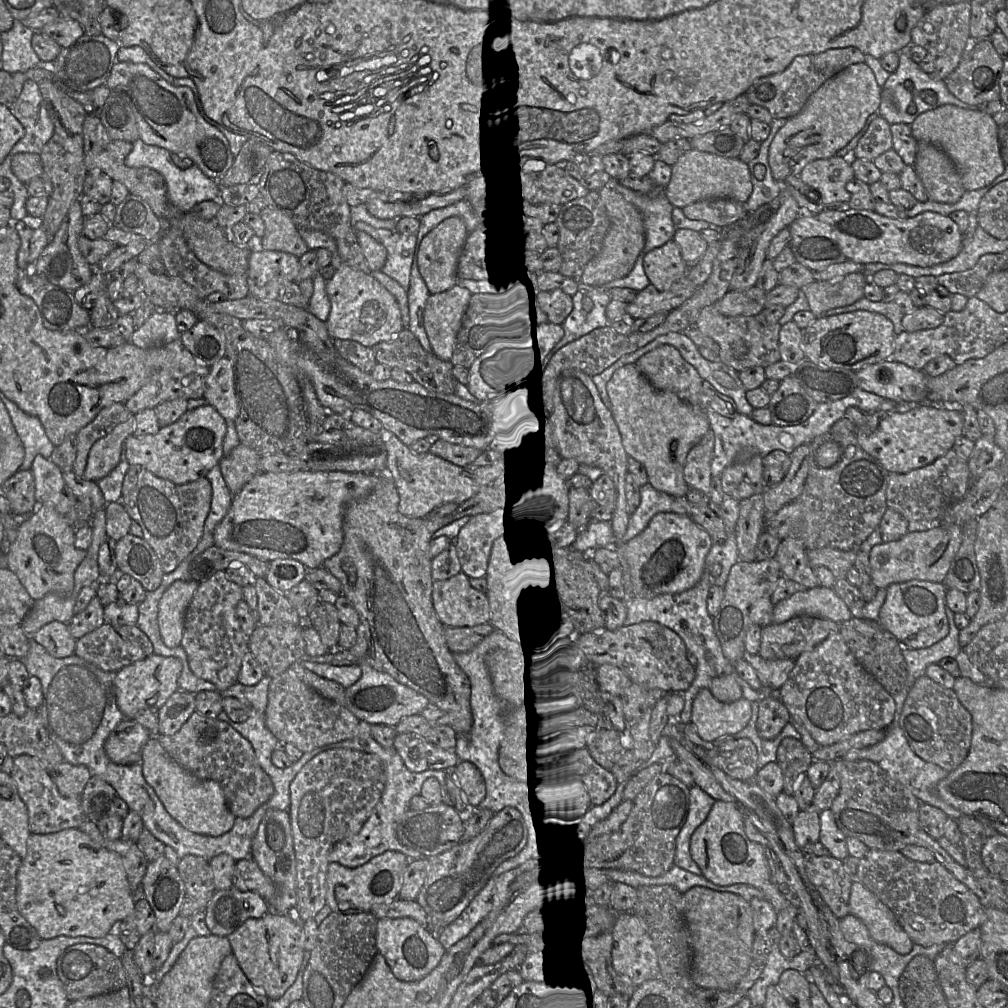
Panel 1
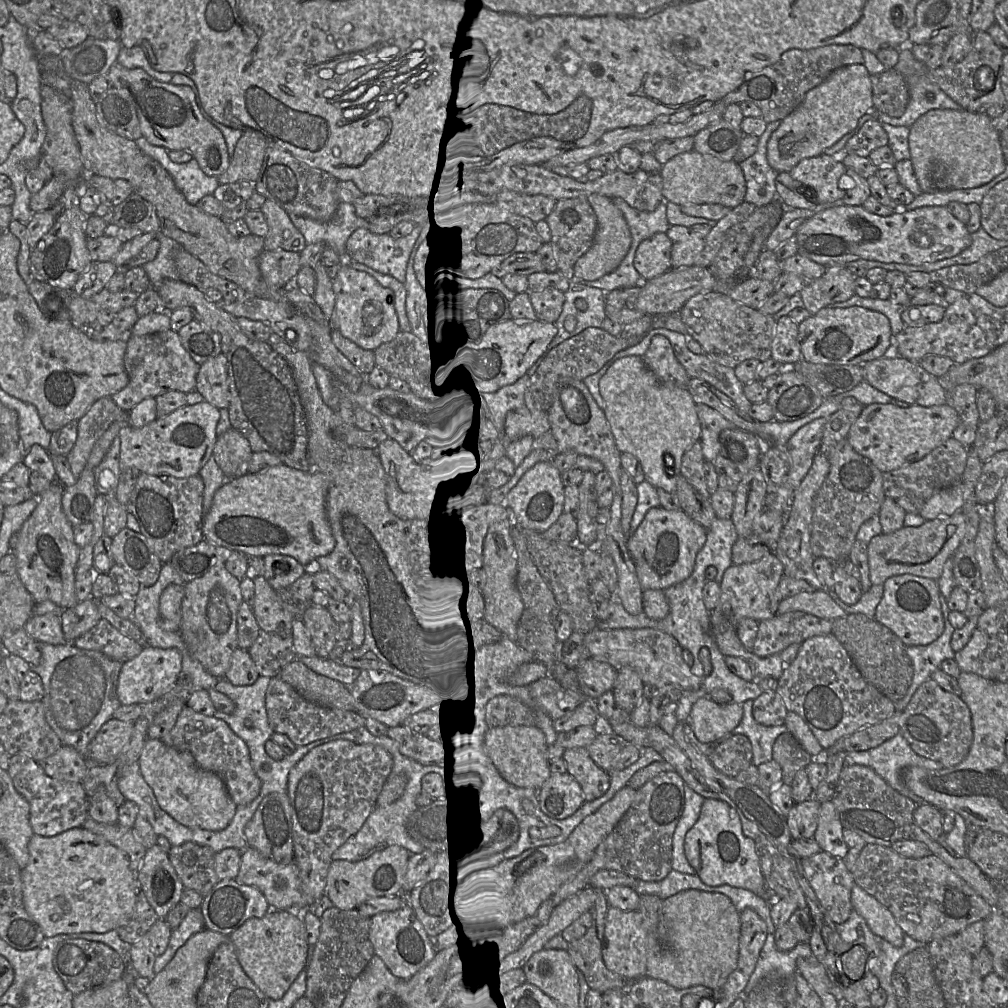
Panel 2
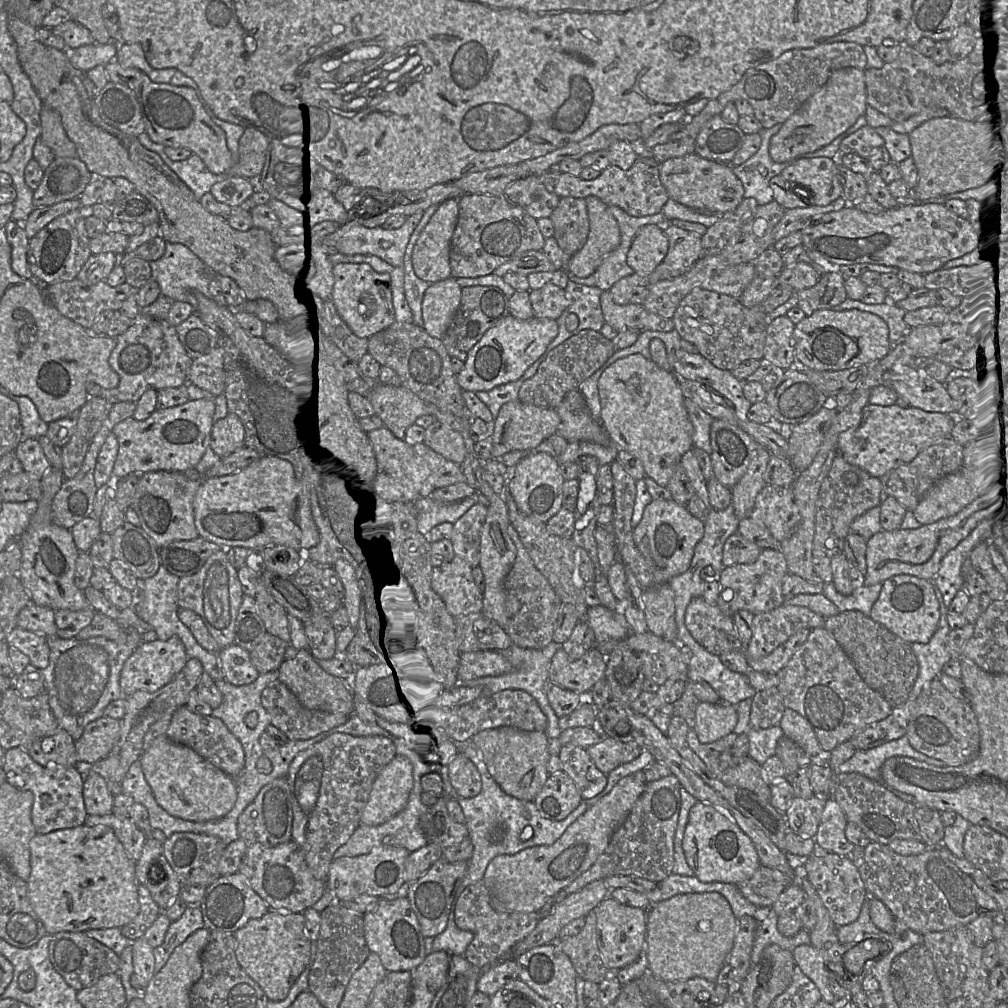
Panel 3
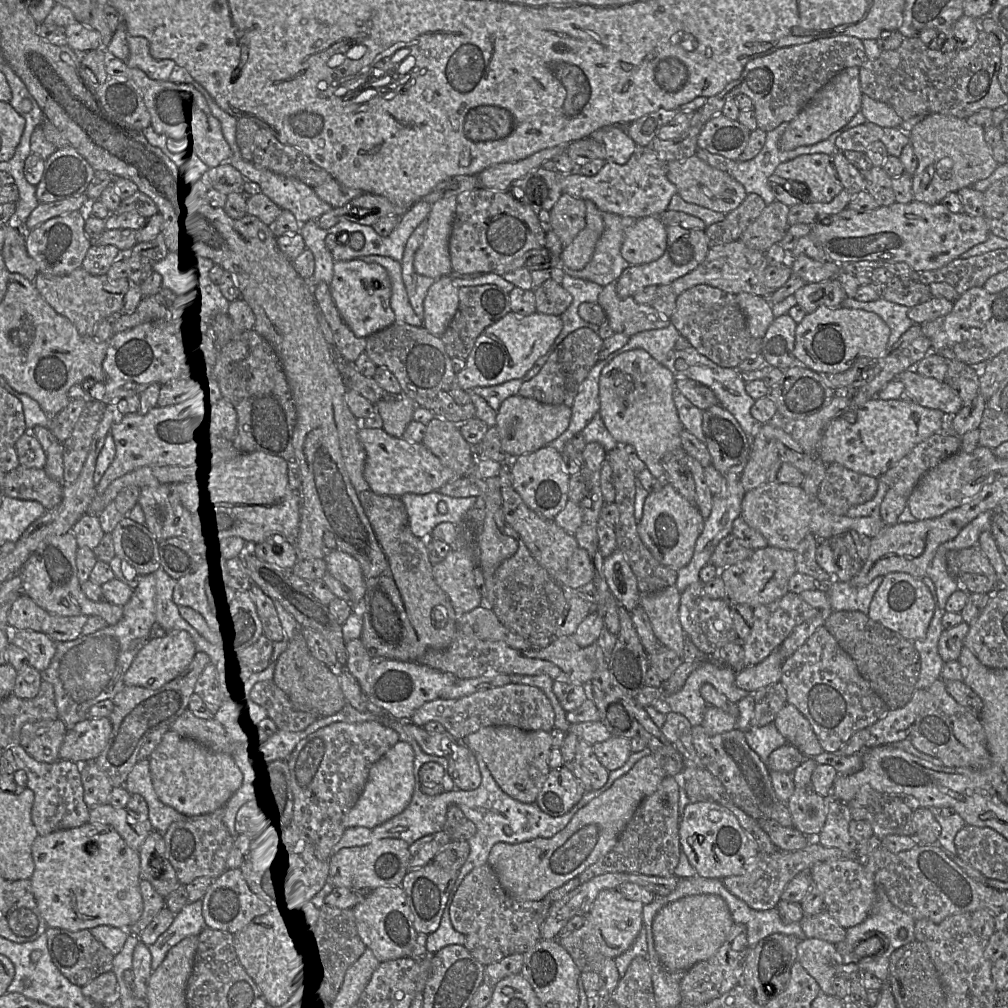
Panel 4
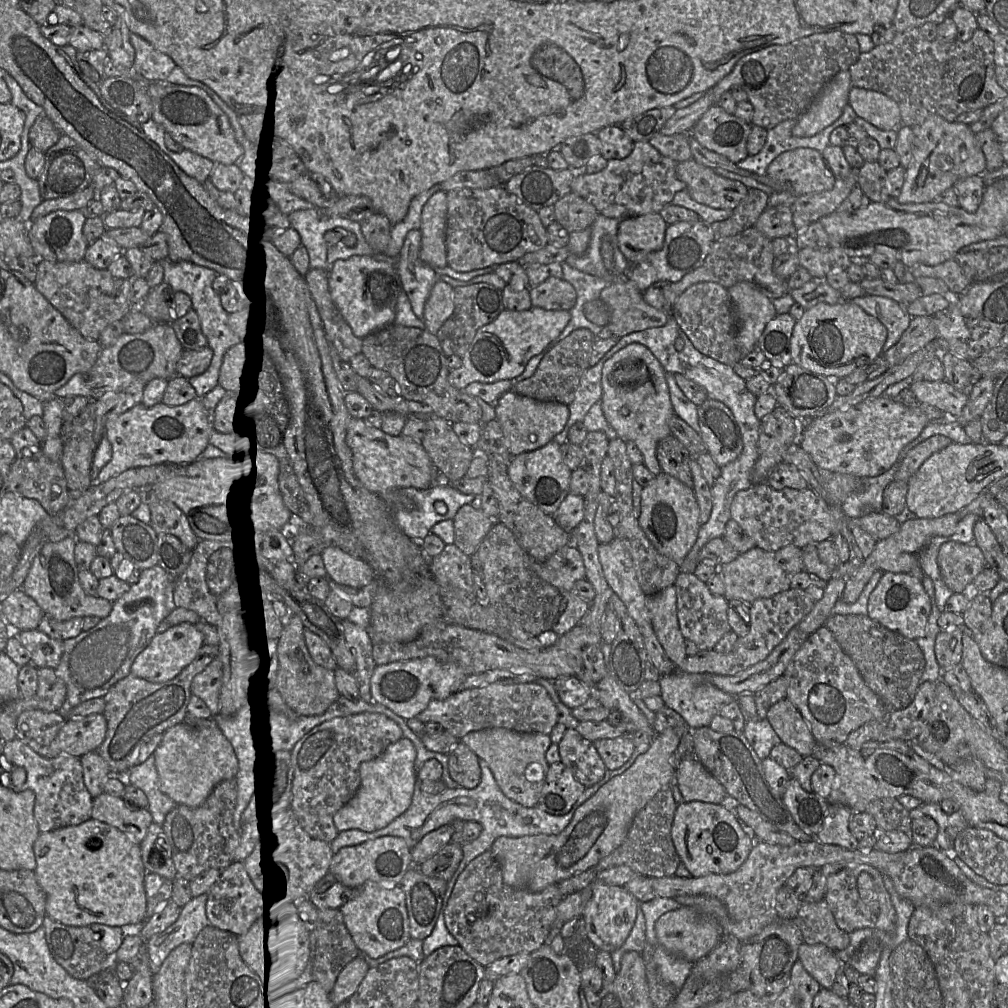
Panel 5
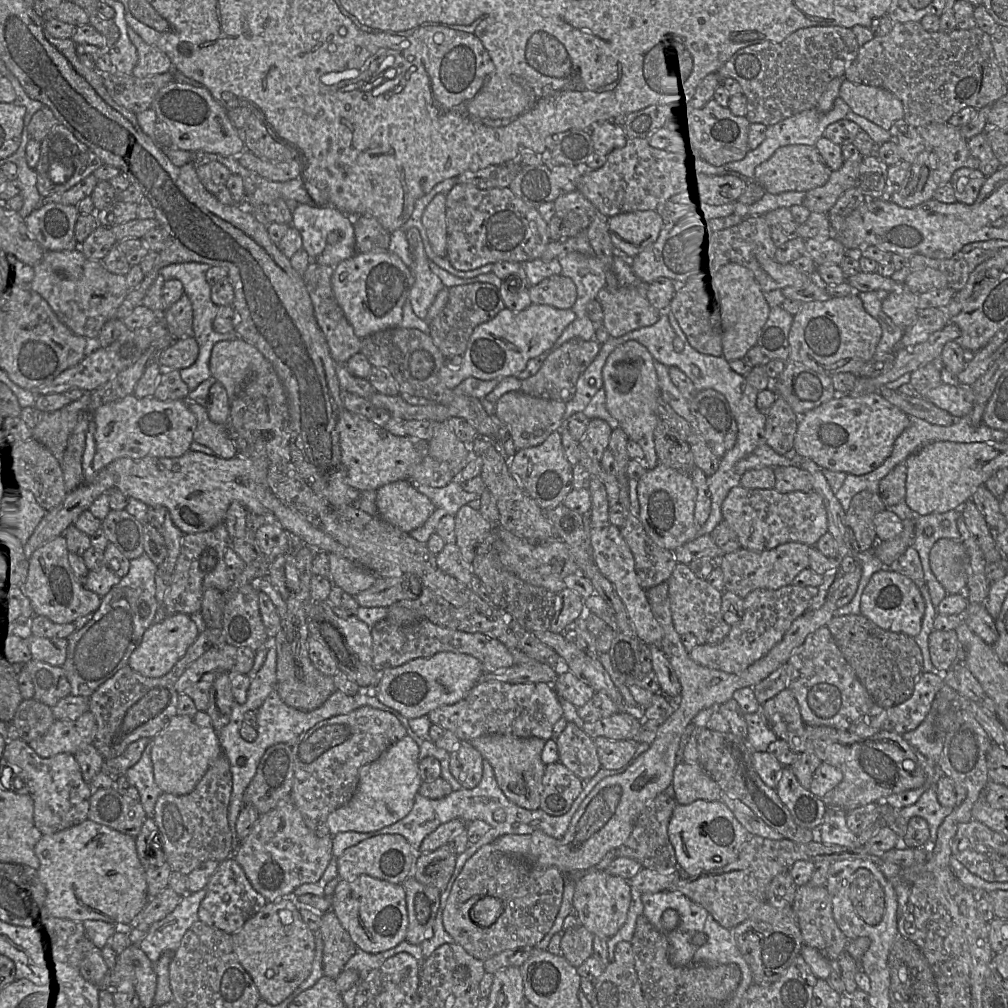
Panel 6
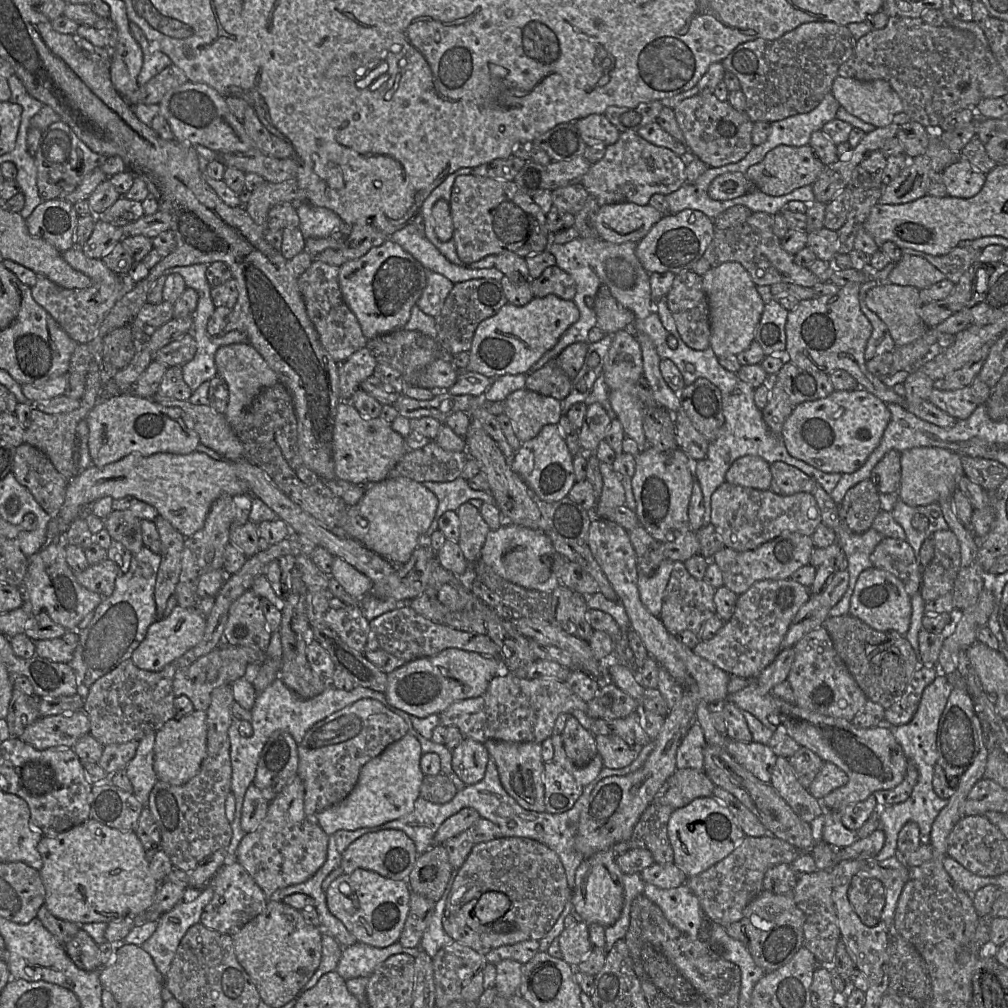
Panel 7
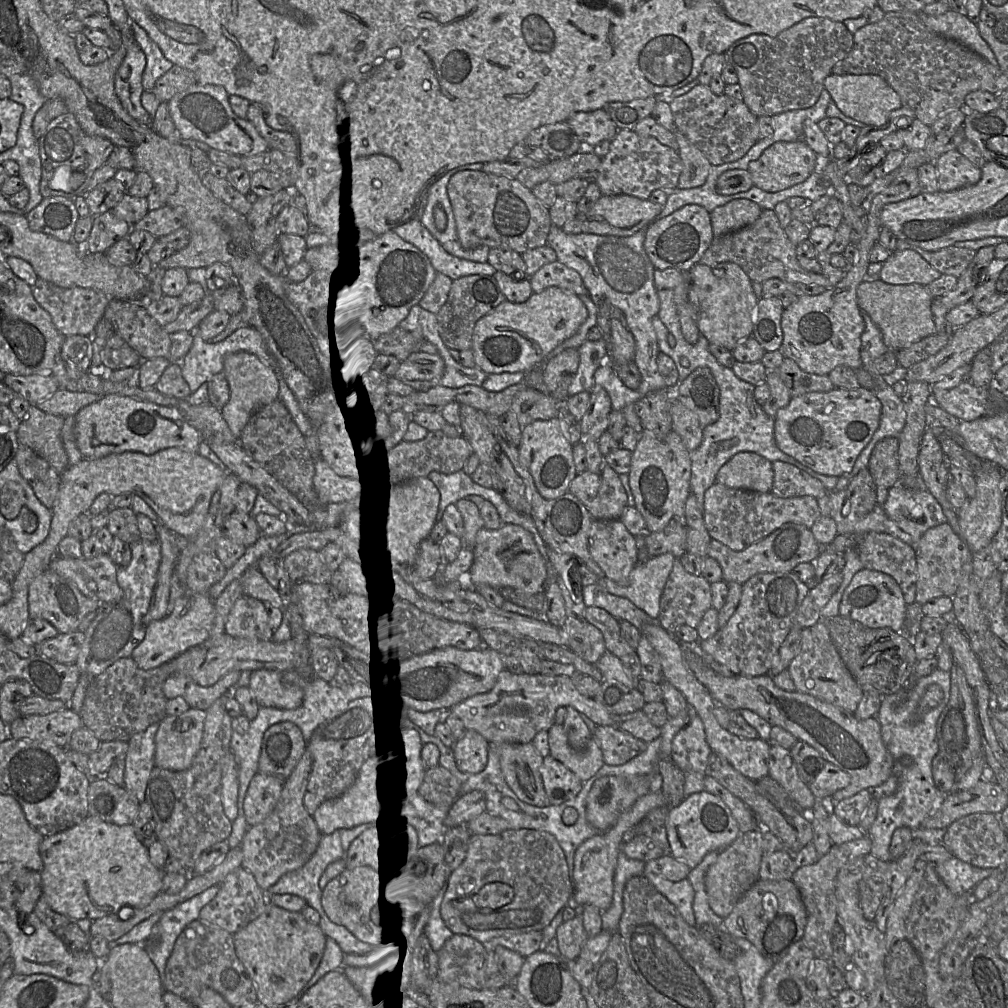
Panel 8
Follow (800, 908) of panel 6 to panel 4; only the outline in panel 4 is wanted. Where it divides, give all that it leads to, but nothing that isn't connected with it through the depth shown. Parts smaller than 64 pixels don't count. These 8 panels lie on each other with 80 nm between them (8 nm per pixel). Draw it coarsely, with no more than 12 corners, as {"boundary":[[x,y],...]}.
{"boundary":[[826,909],[799,921],[805,938],[837,944],[846,929]]}

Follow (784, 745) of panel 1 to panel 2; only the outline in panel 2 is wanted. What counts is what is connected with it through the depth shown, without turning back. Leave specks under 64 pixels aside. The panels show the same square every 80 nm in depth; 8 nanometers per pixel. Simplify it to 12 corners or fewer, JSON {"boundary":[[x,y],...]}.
{"boundary":[[790,734],[773,745],[773,760],[782,770],[782,782],[814,760]]}

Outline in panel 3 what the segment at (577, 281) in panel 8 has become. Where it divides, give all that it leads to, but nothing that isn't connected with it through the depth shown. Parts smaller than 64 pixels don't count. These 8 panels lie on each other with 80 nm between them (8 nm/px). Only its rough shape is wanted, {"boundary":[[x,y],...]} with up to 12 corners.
{"boundary":[[550,283],[530,290],[535,317],[554,320],[573,303]]}

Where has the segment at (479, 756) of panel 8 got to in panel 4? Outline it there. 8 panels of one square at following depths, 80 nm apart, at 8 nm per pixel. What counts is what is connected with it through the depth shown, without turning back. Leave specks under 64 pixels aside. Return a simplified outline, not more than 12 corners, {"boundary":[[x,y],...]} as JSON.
{"boundary":[[458,743],[447,757],[455,788],[477,789],[481,773],[475,754]]}

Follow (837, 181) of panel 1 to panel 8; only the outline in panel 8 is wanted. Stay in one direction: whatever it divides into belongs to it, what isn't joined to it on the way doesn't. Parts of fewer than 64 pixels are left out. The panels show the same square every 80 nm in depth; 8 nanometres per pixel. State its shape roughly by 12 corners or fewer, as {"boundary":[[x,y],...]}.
{"boundary":[[776,142],[748,164],[754,186],[778,192],[806,180],[817,154]]}

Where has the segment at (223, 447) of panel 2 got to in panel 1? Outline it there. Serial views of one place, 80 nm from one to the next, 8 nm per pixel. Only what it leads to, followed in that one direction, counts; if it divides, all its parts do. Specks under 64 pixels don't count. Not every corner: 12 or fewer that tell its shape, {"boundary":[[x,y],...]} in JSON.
{"boundary":[[240,443],[220,460],[233,496],[260,472],[257,451]]}

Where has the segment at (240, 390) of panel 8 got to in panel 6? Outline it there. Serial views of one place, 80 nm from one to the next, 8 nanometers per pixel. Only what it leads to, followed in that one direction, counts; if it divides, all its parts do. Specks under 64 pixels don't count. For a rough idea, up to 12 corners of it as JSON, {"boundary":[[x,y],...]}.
{"boundary":[[240,337],[217,342],[209,366],[229,400],[273,369]]}

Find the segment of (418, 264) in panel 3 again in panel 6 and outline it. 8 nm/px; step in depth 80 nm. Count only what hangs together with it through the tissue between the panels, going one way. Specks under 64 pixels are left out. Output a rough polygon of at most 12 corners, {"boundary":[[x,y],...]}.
{"boundary":[[446,194],[422,215],[434,252],[447,255]]}

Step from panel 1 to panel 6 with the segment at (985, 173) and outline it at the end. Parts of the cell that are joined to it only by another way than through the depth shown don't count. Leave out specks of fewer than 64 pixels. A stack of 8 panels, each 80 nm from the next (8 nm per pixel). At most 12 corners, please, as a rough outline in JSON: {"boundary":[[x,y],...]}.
{"boundary":[[916,127],[924,150],[889,201],[915,207],[962,167],[979,169],[959,127]]}

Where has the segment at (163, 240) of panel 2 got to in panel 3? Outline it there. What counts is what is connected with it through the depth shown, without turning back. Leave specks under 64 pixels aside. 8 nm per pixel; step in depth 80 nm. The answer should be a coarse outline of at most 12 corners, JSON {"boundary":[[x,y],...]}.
{"boundary":[[166,242],[150,278],[196,312],[215,273],[186,246]]}

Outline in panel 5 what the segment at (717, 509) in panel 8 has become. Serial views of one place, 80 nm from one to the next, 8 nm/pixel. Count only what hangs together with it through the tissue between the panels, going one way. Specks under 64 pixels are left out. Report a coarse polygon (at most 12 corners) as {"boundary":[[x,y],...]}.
{"boundary":[[752,485],[731,519],[757,548],[803,549],[836,521],[810,488]]}

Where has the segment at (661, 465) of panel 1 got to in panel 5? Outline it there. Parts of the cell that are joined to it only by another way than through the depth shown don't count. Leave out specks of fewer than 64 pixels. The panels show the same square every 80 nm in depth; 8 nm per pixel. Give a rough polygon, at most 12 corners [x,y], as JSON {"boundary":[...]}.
{"boundary":[[632,343],[602,371],[604,416],[644,465],[674,409],[666,371]]}

